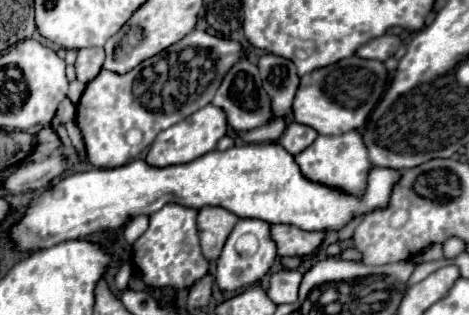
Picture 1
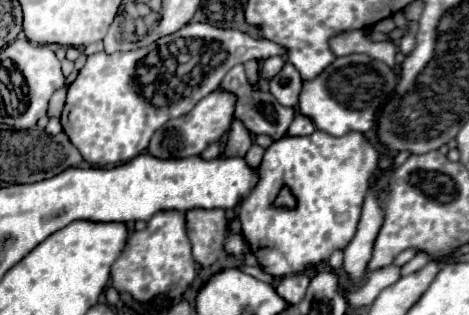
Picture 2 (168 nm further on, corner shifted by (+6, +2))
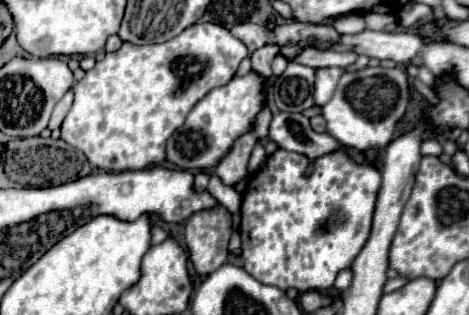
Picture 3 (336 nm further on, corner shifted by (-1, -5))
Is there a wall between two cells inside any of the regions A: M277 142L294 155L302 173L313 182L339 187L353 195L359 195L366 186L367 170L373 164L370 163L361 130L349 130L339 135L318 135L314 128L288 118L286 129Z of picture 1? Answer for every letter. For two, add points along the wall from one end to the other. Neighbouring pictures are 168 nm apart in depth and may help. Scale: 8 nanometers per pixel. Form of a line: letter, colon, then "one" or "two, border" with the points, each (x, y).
A: two, border (319, 135), (300, 153), (294, 156)

